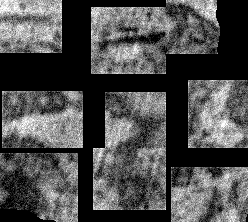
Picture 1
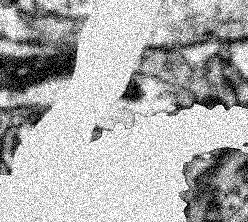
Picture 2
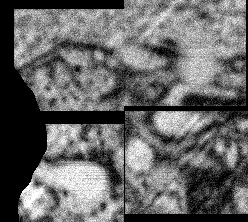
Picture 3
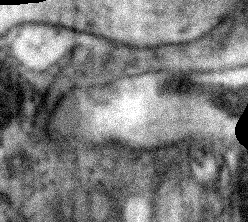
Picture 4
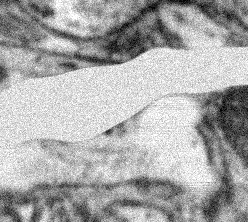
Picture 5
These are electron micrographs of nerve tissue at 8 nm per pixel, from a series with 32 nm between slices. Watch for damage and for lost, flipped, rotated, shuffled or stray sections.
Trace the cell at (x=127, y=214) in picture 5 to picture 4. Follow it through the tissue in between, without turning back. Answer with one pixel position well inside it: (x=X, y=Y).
(x=99, y=203)

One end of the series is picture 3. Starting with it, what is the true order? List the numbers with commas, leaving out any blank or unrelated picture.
3, 1, 2, 4, 5

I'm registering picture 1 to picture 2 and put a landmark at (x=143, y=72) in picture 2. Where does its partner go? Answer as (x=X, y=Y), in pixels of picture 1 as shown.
(x=41, y=43)

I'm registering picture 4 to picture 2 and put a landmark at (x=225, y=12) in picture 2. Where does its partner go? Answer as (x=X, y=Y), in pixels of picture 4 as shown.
(x=80, y=1)

